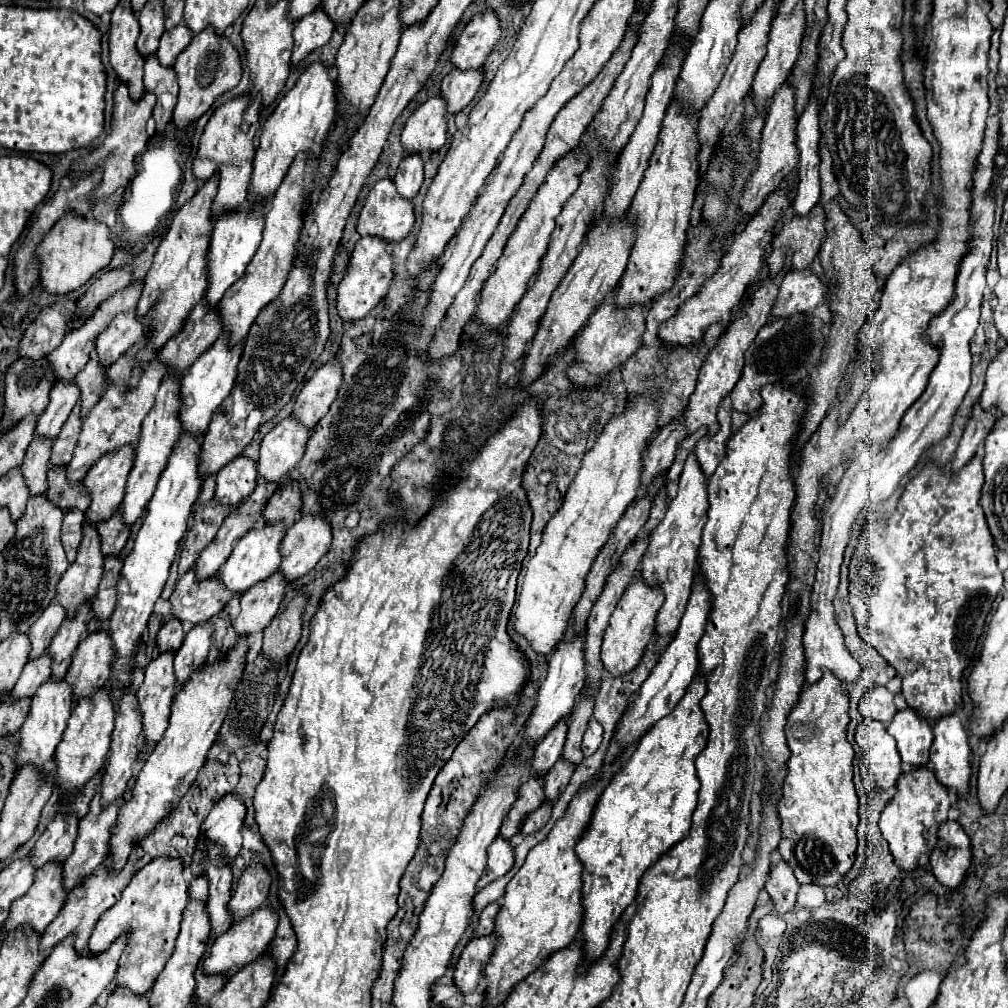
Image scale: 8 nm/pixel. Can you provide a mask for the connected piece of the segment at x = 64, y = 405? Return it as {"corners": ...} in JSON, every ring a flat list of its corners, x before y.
{"corners":[[74,380,70,384,58,384,58,388,52,388,50,404,46,406,36,424,36,434,56,438,76,402,78,402,78,386,74,384]]}

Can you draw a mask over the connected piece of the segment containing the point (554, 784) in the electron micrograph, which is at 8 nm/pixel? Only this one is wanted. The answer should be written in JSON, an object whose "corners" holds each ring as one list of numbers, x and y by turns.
{"corners":[[562,758,550,768,550,772,546,774,546,786,544,786,548,802,556,802,560,798,560,794,566,788,572,772,574,772,574,766]]}

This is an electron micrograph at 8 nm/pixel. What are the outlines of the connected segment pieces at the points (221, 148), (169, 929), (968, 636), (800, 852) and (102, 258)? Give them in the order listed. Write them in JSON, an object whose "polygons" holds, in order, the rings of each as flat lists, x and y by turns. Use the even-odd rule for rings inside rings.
{"polygons":[[[250,90,240,94,238,98,222,104,220,108,214,110,210,122,204,128,204,134,200,138,198,146,198,156,194,162,194,174,198,180,208,180,214,170,220,170,220,186,218,194,214,198,214,208,212,214,218,216,222,210,236,210,248,200,248,186,250,186,250,176,254,168,254,156,256,156,256,128,260,120,260,108,262,108,262,98,252,96],[240,124,248,124,248,128,240,128]],[[154,858,150,864,140,868,132,882,122,890,122,898,106,910,106,914,98,920,94,934,90,936,88,950,92,954,104,952,124,930,130,930,128,946,120,958,120,968,110,984,110,990,118,986,128,986,132,992,142,994,148,992,162,972,164,964,174,952,174,944,180,932,182,912,188,902,188,884,182,876,184,862,180,858]],[[978,456,956,476,928,464,906,484,892,518,884,526,878,526,870,554,868,534,862,532,850,562,850,604,854,608,858,632,896,668,898,676,902,676,902,696,908,706,920,718,930,722,956,714,956,710,964,706,962,676,964,670,976,662,986,616,1002,588,1002,572,996,566,994,540,980,506,982,484,982,460]],[[824,672,820,682,806,686,794,704,788,724,786,724,786,738,790,748,788,758,788,774,784,778,784,796,778,802,780,812,780,828,782,828,782,840,778,844,778,850,782,858,790,864,800,884,818,884,818,886,838,886,838,882,846,876,846,872,854,864,856,848,858,848,858,794,852,782,852,762,854,762,854,750,846,738,846,726,850,722,848,718,848,696,842,694,842,684,836,680,834,674]],[[66,212,54,228,44,236,42,246,38,248,40,256,40,284,52,294,68,294,80,288,88,278,92,278,98,270,108,266,114,256,116,244,110,238,112,230,94,218,86,218,76,212]]]}

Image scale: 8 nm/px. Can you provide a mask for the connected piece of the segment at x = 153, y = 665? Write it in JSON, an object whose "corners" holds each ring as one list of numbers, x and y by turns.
{"corners":[[162,652,146,666,146,678,138,688,138,704,142,710,144,738,152,748,166,732,170,706,178,688,174,680,174,652]]}

